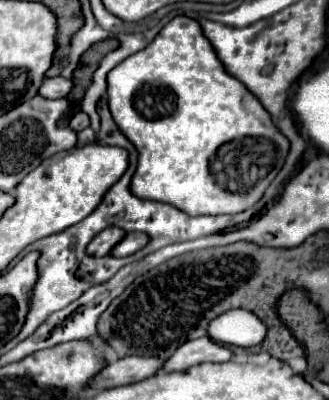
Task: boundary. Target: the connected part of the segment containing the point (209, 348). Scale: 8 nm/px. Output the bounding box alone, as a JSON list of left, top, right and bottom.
[164,337,232,371]

